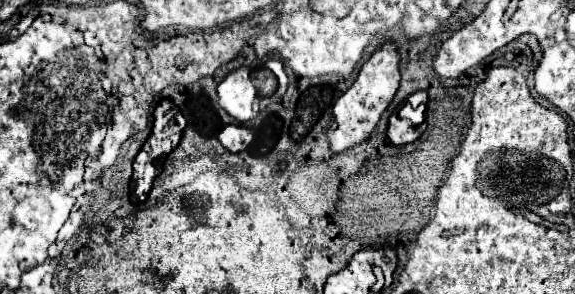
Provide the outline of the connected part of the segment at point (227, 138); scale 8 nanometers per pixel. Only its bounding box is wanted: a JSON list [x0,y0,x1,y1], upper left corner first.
[219,124,253,154]

